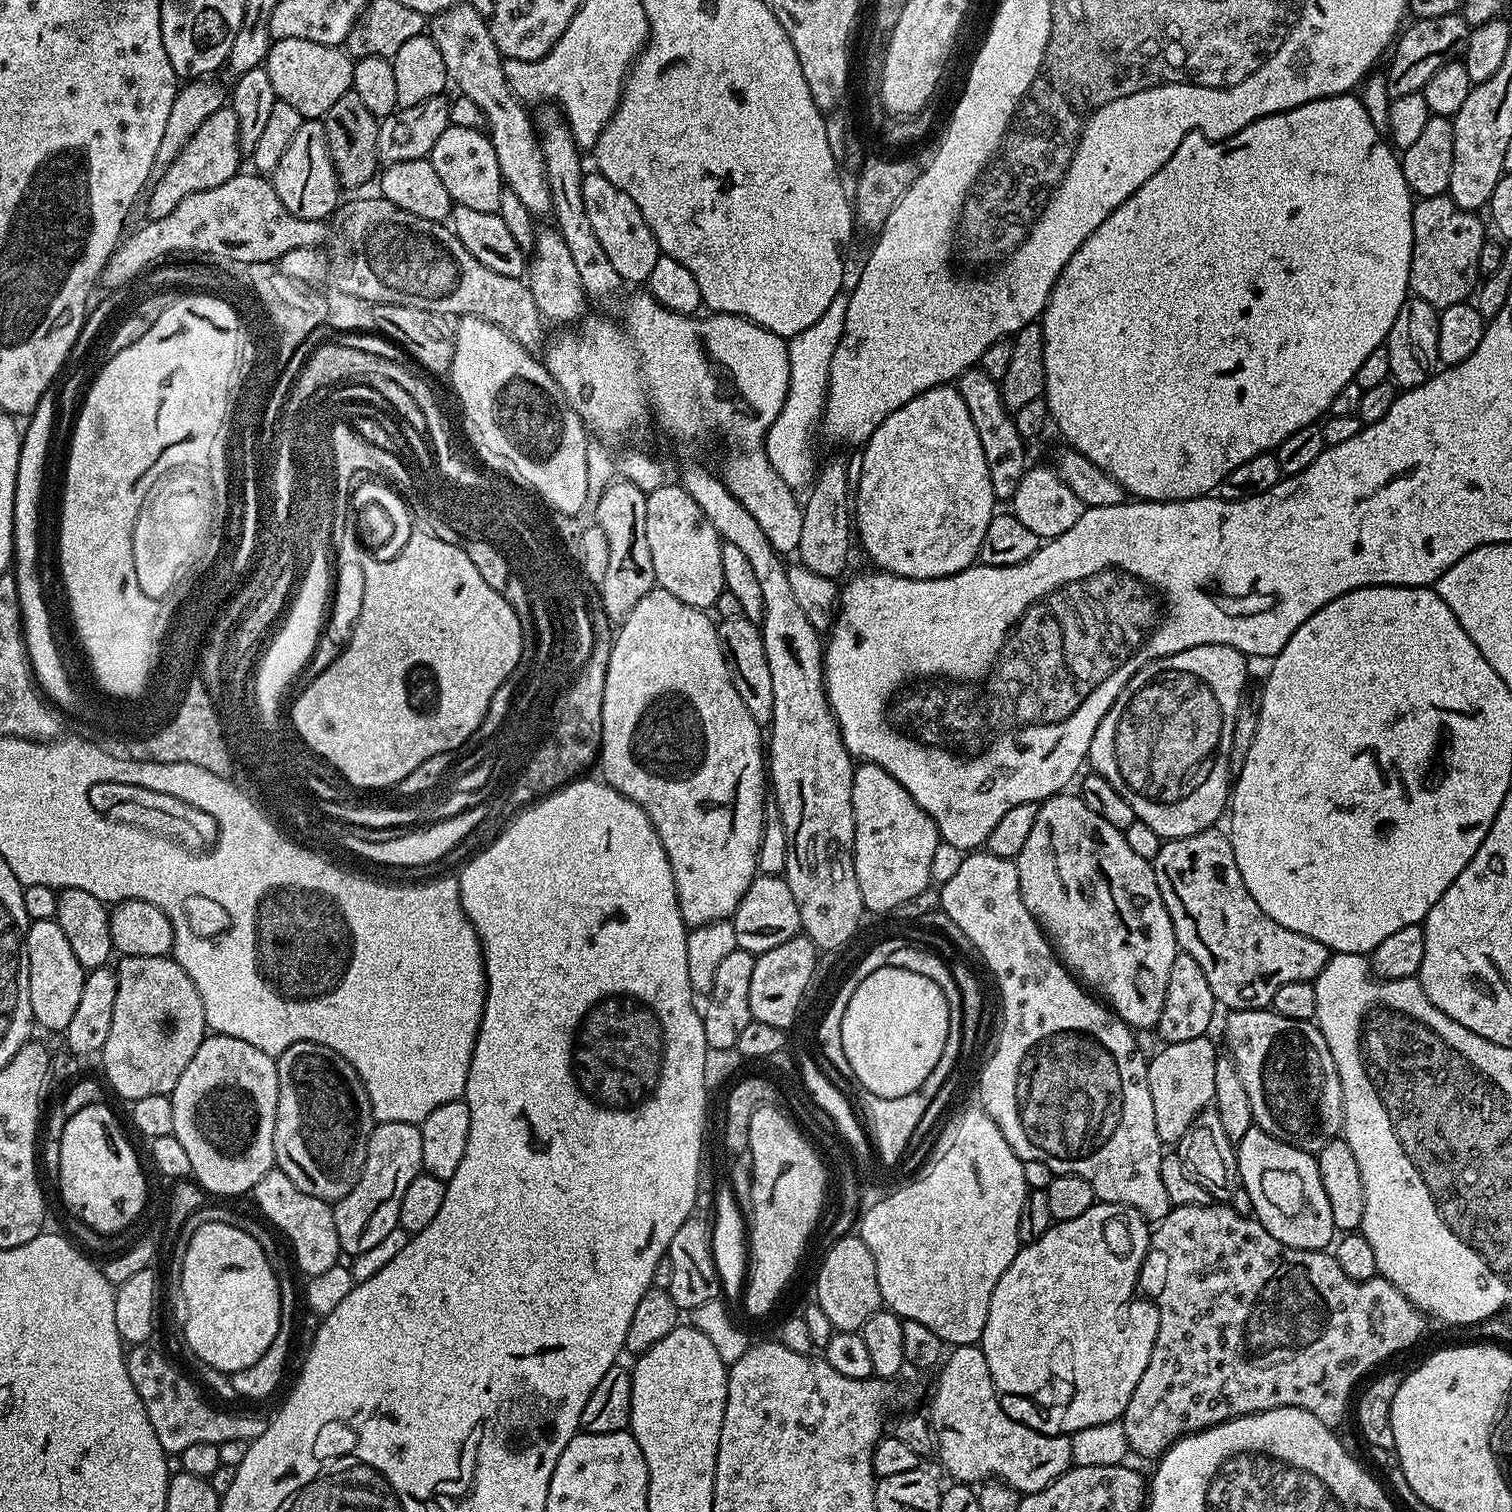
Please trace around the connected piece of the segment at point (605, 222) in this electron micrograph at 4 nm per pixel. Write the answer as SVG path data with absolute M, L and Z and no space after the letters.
M592 170L585 175L582 182L582 202L586 202L586 215L590 218L590 226L594 234L598 234L598 242L602 242L602 250L606 250L606 258L618 270L621 281L643 285L654 270L654 262L658 262L661 250L650 226L646 226L646 218L642 218L642 210L634 206L630 194L618 190L614 182L610 182L599 171Z

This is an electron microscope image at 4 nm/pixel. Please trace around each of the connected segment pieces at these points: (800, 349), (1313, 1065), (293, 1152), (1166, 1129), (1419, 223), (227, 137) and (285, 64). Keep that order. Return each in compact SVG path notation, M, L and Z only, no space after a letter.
M841 294L826 306L822 318L814 322L814 326L806 326L797 336L788 340L790 354L790 382L786 402L782 402L782 410L778 418L774 418L774 426L764 439L764 449L770 458L770 466L782 474L782 482L794 490L804 490L814 479L812 468L812 435L818 432L824 415L824 402L828 398L828 375L830 362L834 358L834 350L838 350L838 342L846 326L846 306L848 296Z
M1238 1008L1227 1013L1228 1021L1224 1024L1224 1040L1228 1043L1227 1055L1231 1056L1234 1066L1238 1066L1238 1074L1242 1077L1246 1095L1250 1098L1250 1110L1255 1127L1262 1129L1266 1134L1278 1138L1304 1152L1319 1154L1331 1140L1337 1139L1344 1131L1344 1099L1342 1098L1342 1082L1338 1078L1338 1066L1334 1066L1334 1054L1330 1054L1330 1046L1326 1046L1326 1038L1320 1029L1311 1020L1295 1020L1282 1018L1282 1014L1268 1008Z
M294 1042L294 1046L282 1050L282 1054L275 1057L275 1062L278 1070L278 1114L274 1122L275 1167L282 1174L286 1174L286 1178L290 1178L290 1182L294 1182L294 1186L298 1186L298 1190L302 1190L302 1194L314 1194L314 1198L322 1198L329 1202L341 1200L343 1196L350 1194L350 1190L354 1190L354 1186L362 1174L362 1166L366 1166L366 1150L374 1127L372 1103L366 1094L366 1086L358 1078L354 1066L350 1066L350 1062L346 1062L346 1058L334 1054L334 1050L330 1050L318 1042Z
M1199 1036L1190 1042L1164 1044L1156 1057L1148 1060L1148 1089L1154 1102L1154 1126L1161 1145L1175 1145L1186 1134L1190 1122L1214 1098L1214 1066L1218 1049L1212 1038Z
M1447 194L1425 196L1413 203L1412 257L1408 279L1411 295L1430 302L1437 310L1465 303L1473 295L1481 279L1478 258L1486 243L1480 218L1477 213L1459 208Z
M230 106L214 110L206 122L182 146L178 158L168 168L159 173L158 179L151 185L152 197L148 200L147 217L151 220L166 218L182 198L190 198L190 194L198 194L198 190L214 190L214 186L222 186L222 182L230 182L241 171L240 152L242 153L242 133L238 114Z
M306 38L273 40L262 66L270 74L276 99L294 106L306 120L323 118L342 94L352 91L353 57L335 44L310 42Z

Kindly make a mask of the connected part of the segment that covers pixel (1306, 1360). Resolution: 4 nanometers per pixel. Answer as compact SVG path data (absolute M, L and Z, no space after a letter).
M1224 1202L1199 1204L1198 1206L1182 1206L1181 1204L1173 1206L1171 1210L1164 1215L1164 1219L1159 1221L1159 1223L1151 1229L1148 1237L1148 1249L1146 1250L1144 1261L1140 1267L1138 1288L1147 1299L1155 1304L1158 1310L1158 1338L1154 1338L1154 1350L1150 1350L1150 1362L1146 1362L1146 1370L1142 1370L1142 1378L1138 1378L1138 1386L1134 1386L1134 1394L1130 1394L1130 1402L1126 1406L1122 1419L1124 1421L1124 1429L1126 1430L1129 1449L1131 1449L1135 1455L1137 1452L1140 1456L1153 1456L1153 1458L1163 1456L1164 1451L1172 1445L1174 1441L1181 1440L1183 1436L1189 1436L1192 1432L1201 1432L1203 1428L1213 1428L1215 1424L1221 1424L1222 1422L1233 1420L1239 1416L1249 1416L1250 1414L1258 1414L1266 1410L1274 1410L1275 1408L1301 1408L1310 1414L1314 1414L1314 1418L1318 1418L1318 1422L1322 1422L1328 1428L1335 1429L1337 1427L1336 1424L1343 1422L1344 1411L1346 1411L1347 1408L1349 1411L1350 1401L1353 1399L1352 1387L1355 1386L1356 1379L1358 1379L1359 1376L1366 1375L1379 1360L1384 1360L1387 1356L1392 1356L1395 1352L1400 1352L1403 1348L1410 1347L1411 1344L1423 1334L1424 1320L1426 1321L1425 1313L1421 1312L1419 1308L1415 1308L1415 1306L1413 1306L1389 1280L1385 1280L1383 1276L1377 1274L1372 1280L1351 1280L1350 1278L1346 1278L1346 1274L1342 1274L1342 1266L1338 1266L1335 1255L1329 1254L1324 1250L1291 1248L1290 1246L1286 1246L1282 1242L1278 1242L1278 1238L1274 1238L1274 1234L1270 1234L1270 1230L1263 1228L1259 1220L1252 1216L1238 1214Z

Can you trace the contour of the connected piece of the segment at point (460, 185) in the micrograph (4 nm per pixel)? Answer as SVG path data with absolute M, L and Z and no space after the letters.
M449 126L442 130L438 142L434 142L430 159L442 186L446 186L446 194L450 194L453 205L470 206L470 210L499 212L502 190L506 185L500 179L498 154L481 129Z

